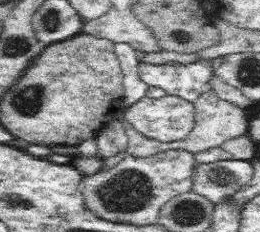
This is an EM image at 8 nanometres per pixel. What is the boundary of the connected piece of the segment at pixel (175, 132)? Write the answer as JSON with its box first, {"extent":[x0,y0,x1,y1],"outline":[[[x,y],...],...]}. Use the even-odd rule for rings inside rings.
{"extent":[125,99,195,141],"outline":[[[141,99],[125,111],[125,118],[135,130],[161,141],[185,139],[195,125],[195,107],[189,102],[169,99]]]}

